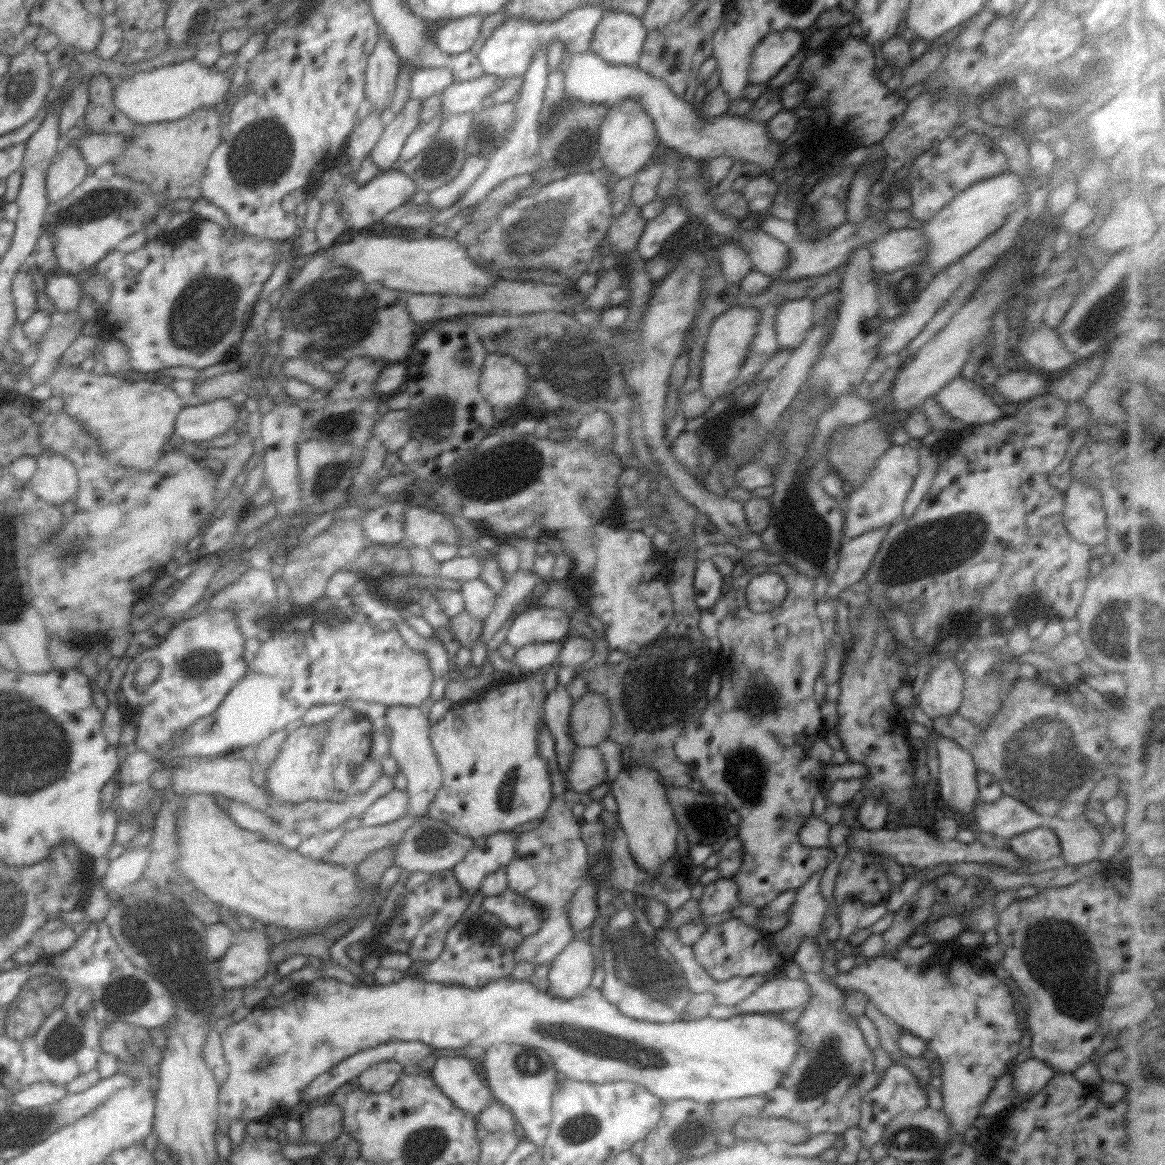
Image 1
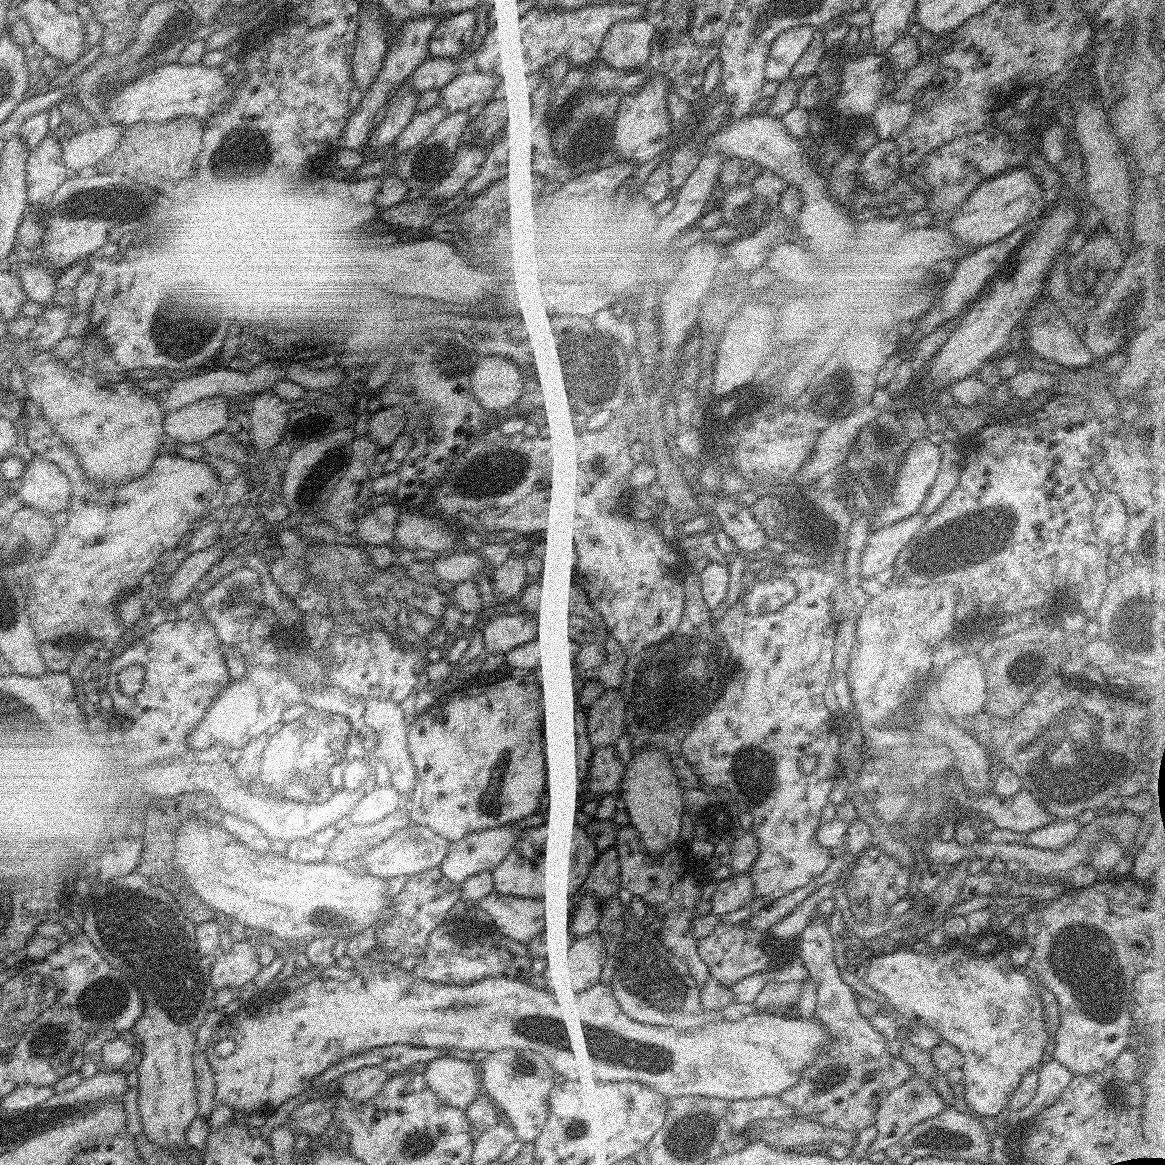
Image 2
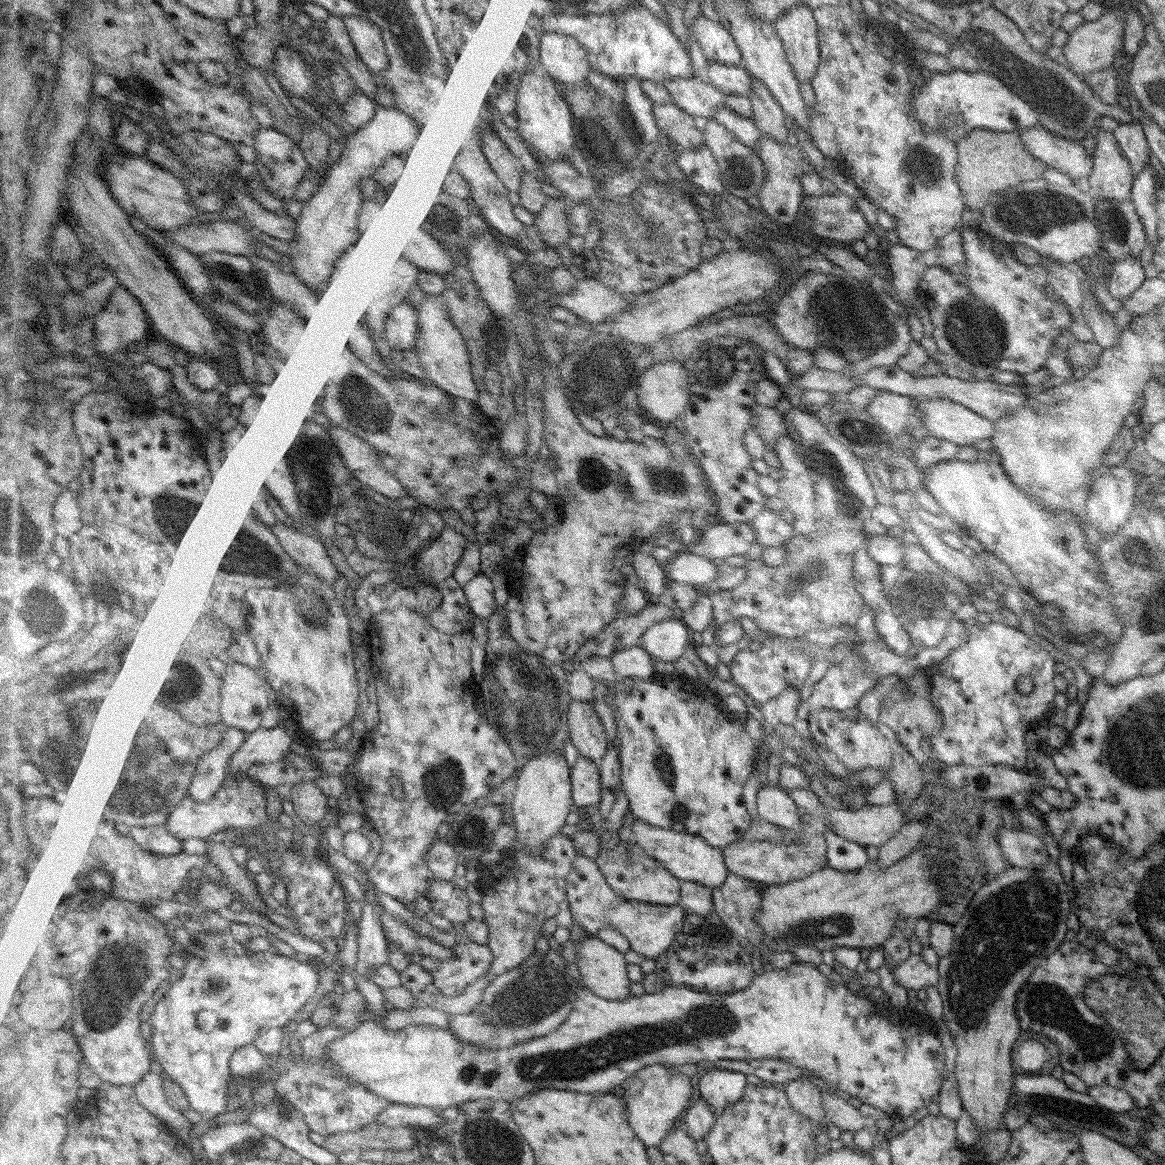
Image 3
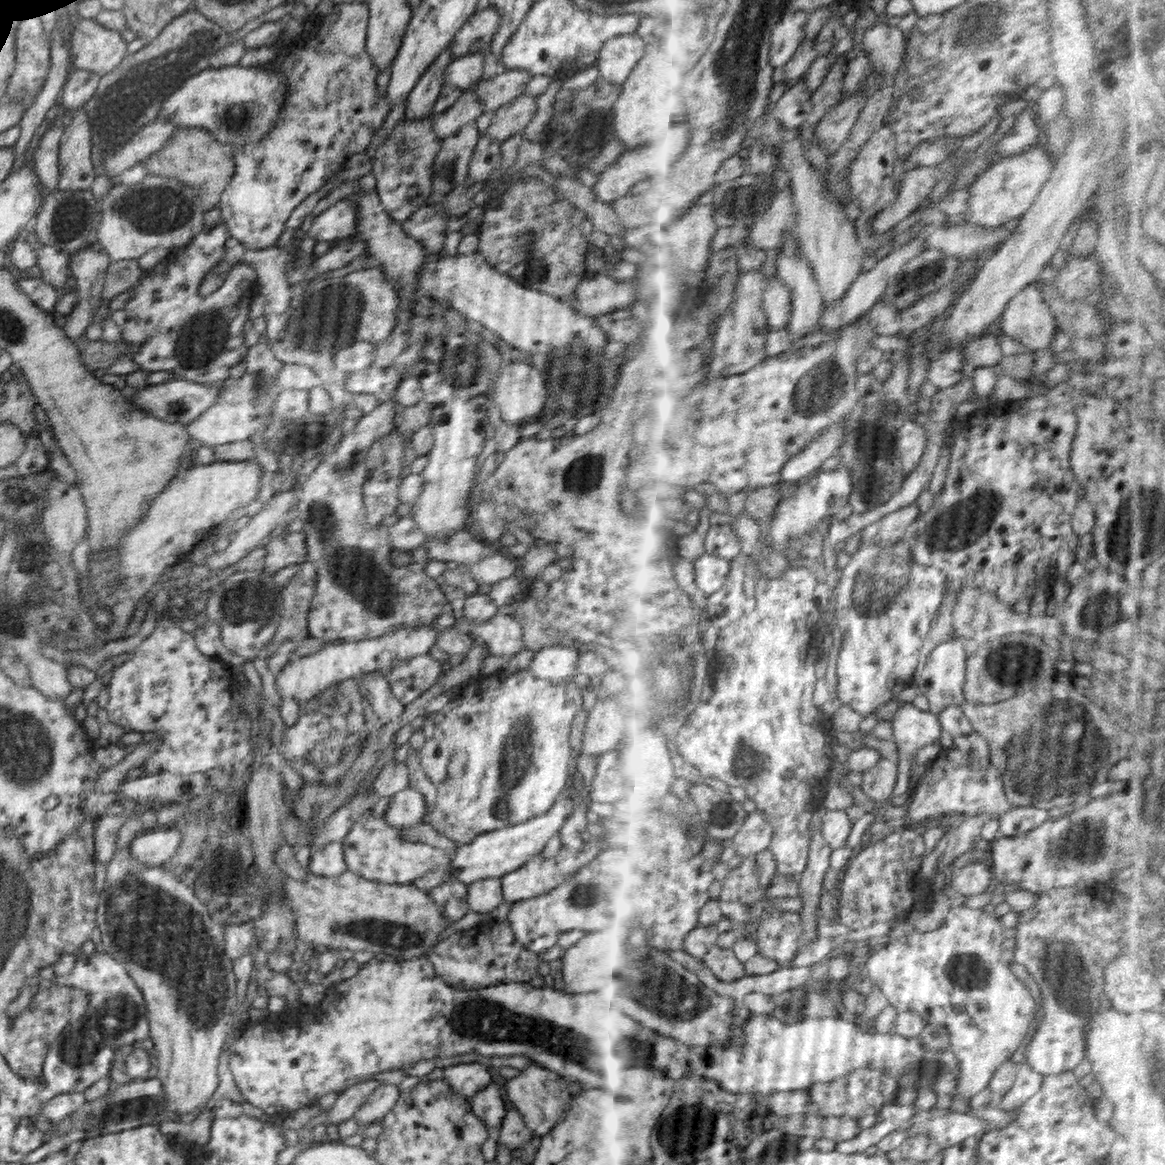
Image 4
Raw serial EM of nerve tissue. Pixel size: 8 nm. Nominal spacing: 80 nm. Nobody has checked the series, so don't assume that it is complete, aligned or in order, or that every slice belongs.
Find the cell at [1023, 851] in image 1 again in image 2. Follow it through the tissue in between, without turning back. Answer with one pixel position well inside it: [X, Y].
[1057, 836]

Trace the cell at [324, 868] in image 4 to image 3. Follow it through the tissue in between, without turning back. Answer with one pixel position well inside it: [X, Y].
[841, 855]

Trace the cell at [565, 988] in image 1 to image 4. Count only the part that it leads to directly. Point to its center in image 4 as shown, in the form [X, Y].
[588, 967]

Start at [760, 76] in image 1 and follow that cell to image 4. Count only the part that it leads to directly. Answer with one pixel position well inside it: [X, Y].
[787, 36]

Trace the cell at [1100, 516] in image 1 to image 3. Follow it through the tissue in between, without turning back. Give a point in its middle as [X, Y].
[66, 520]

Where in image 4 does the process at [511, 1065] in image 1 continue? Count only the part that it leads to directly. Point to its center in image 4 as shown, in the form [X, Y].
[542, 1098]

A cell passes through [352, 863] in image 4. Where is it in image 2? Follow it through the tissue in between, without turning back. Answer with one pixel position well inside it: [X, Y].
[417, 849]

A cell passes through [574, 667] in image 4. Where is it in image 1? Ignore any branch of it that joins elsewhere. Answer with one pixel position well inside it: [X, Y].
[533, 657]

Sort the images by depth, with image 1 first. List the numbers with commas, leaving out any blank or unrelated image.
1, 2, 3, 4

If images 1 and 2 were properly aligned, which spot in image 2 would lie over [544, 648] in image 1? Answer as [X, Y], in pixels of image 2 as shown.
[530, 649]

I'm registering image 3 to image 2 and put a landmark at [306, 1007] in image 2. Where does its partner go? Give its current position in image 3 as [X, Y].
[858, 1014]

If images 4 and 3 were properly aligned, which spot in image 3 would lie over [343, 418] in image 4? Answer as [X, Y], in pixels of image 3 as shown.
[831, 415]

